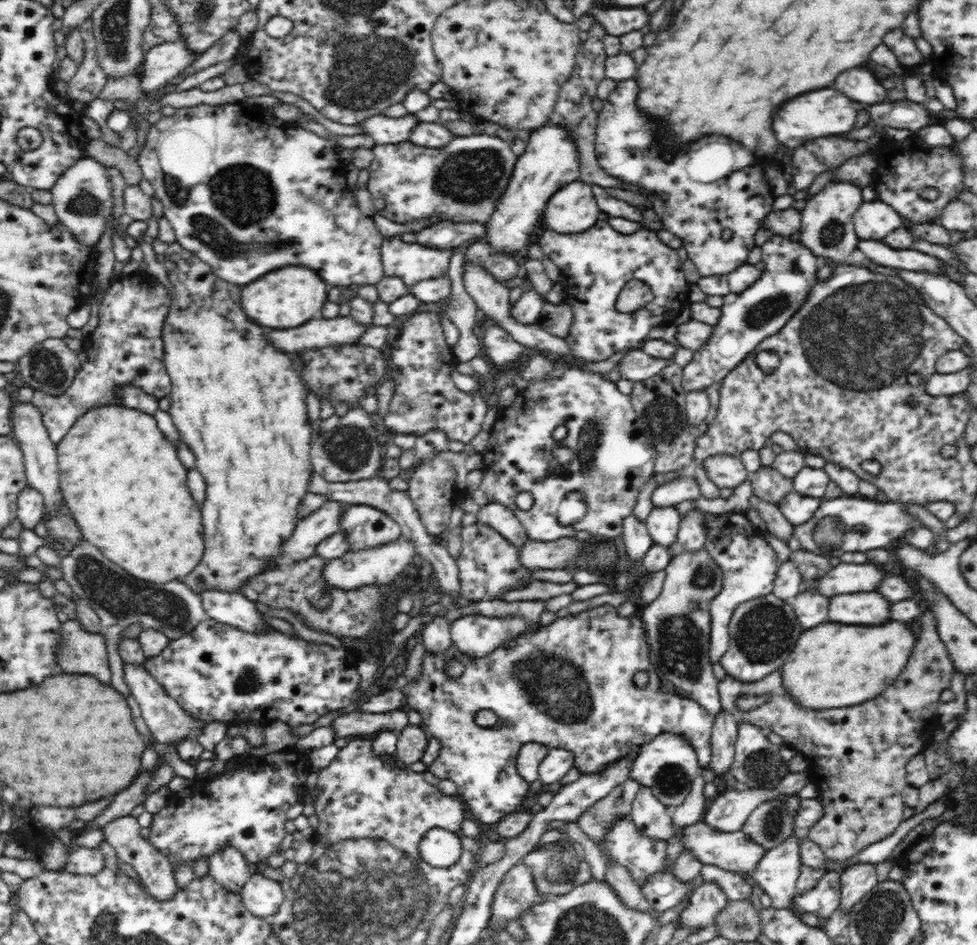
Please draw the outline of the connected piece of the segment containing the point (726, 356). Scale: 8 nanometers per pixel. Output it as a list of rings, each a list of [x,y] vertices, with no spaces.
[[[772,235],[759,247],[762,249],[761,262],[764,265],[760,278],[744,292],[723,296],[720,320],[712,325],[712,336],[682,368],[684,391],[702,391],[714,382],[724,380],[724,376],[746,356],[755,355],[764,338],[772,336],[788,322],[808,296],[808,290],[819,282],[816,272],[821,262],[800,240]]]

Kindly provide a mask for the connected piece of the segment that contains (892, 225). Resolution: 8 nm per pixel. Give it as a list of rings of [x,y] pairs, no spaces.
[[[881,201],[863,202],[853,217],[856,234],[862,240],[882,240],[902,226],[896,210]]]

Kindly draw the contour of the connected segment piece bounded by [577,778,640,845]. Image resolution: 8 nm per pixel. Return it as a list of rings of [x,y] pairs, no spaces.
[[[632,778],[612,788],[608,796],[598,800],[594,806],[590,806],[580,814],[577,820],[578,827],[594,843],[601,845],[614,820],[631,813],[632,802],[639,788],[640,783]]]

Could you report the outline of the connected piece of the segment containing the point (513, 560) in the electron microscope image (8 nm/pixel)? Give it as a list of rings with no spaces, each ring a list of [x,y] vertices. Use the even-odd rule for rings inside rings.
[[[478,521],[462,527],[462,550],[456,563],[459,569],[460,593],[469,602],[498,600],[501,595],[520,588],[536,570],[525,568],[521,563],[520,552],[516,546],[504,539],[498,531]]]

